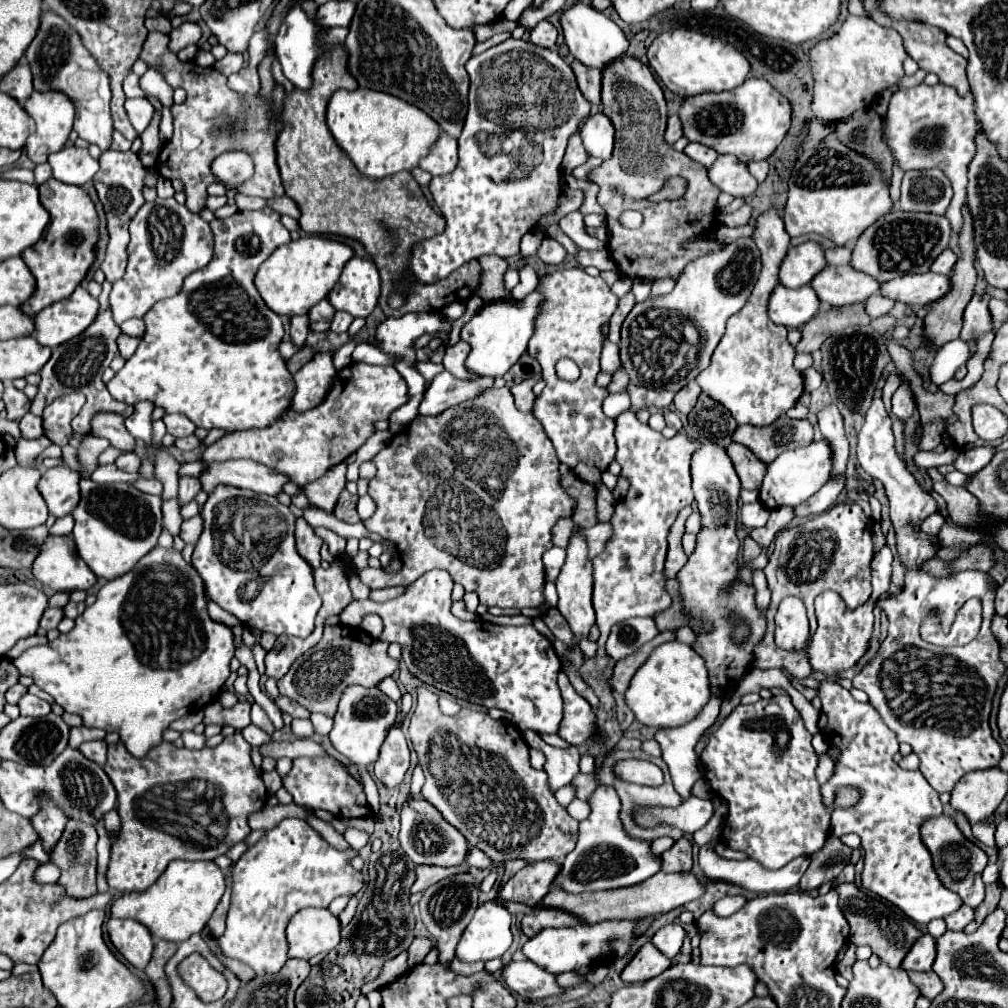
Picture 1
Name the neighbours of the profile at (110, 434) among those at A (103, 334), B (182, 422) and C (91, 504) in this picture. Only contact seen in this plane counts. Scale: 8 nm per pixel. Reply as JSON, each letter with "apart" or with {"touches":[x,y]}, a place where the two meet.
{"A":{"touches":[100,411]},"B":"apart","C":"apart"}

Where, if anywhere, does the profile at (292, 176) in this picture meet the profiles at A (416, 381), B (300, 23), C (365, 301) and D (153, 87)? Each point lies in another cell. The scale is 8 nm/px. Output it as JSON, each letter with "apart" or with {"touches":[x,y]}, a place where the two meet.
{"A":{"touches":[413,312]},"B":{"touches":[311,72]},"C":{"touches":[375,265]},"D":"apart"}

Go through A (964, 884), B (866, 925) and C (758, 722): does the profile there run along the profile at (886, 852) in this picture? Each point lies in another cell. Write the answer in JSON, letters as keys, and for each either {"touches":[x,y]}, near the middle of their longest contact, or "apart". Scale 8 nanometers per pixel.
{"A":{"touches":[932,861]},"B":{"touches":[882,898]},"C":{"touches":[827,805]}}

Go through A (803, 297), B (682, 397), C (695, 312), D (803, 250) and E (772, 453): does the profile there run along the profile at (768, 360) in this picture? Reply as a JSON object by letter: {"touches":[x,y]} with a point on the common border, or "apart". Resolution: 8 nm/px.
{"A":{"touches":[767,311]},"B":{"touches":[698,385]},"C":{"touches":[737,310]},"D":{"touches":[781,264]},"E":{"touches":[762,425]}}

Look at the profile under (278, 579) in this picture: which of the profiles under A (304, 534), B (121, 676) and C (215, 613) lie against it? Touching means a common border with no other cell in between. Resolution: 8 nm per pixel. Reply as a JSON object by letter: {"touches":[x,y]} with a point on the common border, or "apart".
{"A":{"touches":[298,549]},"B":{"touches":[200,578]},"C":{"touches":[225,610]}}

